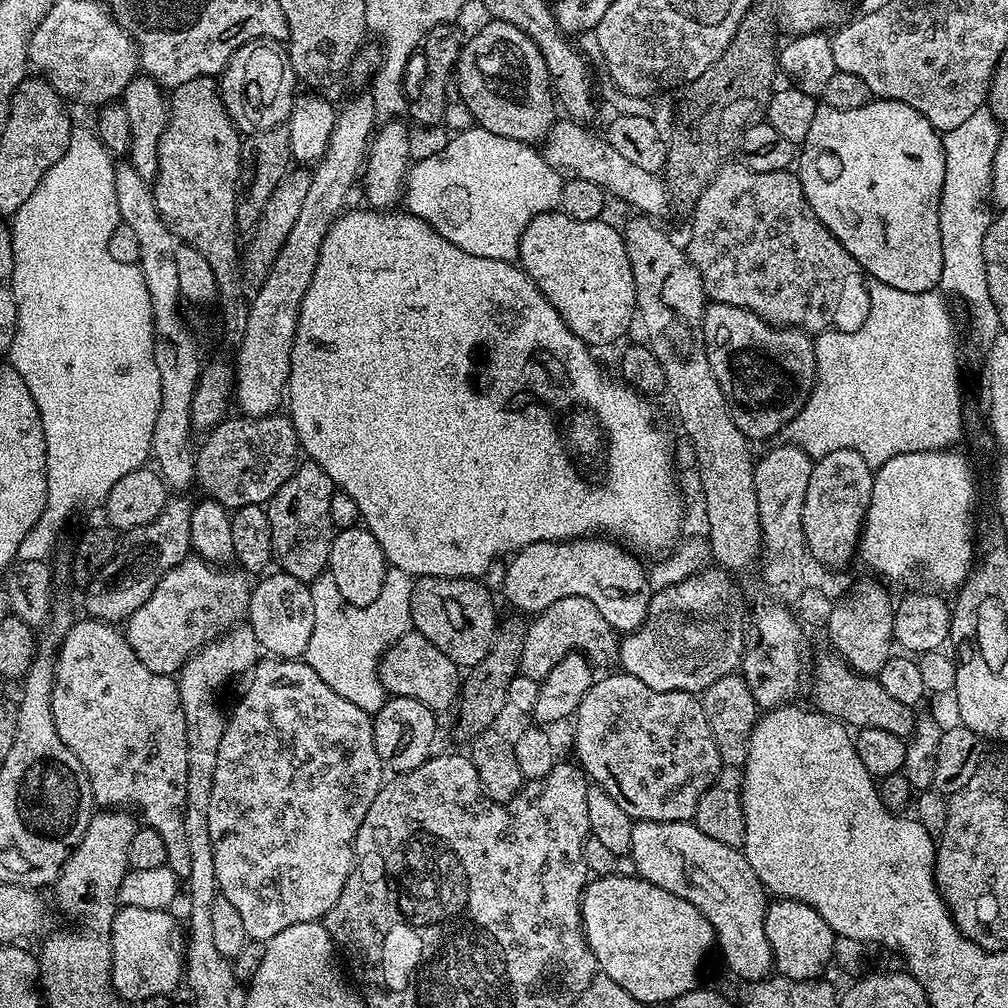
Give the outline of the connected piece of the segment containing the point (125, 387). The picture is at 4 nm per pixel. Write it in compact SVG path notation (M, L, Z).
M73 127L70 142L66 146L66 154L62 154L62 158L58 158L58 162L54 162L54 166L46 170L42 182L38 182L38 190L34 190L34 194L30 194L26 202L22 202L22 206L10 220L12 253L14 254L12 293L16 303L16 333L6 356L12 369L26 382L38 406L38 414L42 418L42 434L46 438L46 494L48 495L46 506L42 510L42 518L38 518L30 534L26 534L18 546L16 555L21 561L47 561L48 555L55 550L56 543L60 540L60 531L67 526L68 519L87 504L103 505L114 482L118 482L118 478L126 478L126 474L134 470L145 467L152 454L154 422L158 422L158 410L162 406L162 378L158 376L158 362L155 361L154 356L157 335L152 327L150 290L146 290L146 278L142 274L139 263L117 262L114 258L110 258L108 249L110 234L114 234L114 230L122 222L118 210L118 197L114 194L115 169L116 164L112 153L106 150L106 146L95 131L91 127Z

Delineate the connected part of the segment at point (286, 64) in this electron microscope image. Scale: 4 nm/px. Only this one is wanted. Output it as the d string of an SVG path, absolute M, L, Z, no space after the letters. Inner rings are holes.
M270 39L248 41L237 49L218 83L230 118L244 134L281 127L292 112L295 88L298 88L287 47L279 40Z

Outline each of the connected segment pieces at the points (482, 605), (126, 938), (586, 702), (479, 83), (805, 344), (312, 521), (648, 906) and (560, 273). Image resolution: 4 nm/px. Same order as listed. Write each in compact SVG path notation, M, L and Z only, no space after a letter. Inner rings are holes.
M422 576L412 585L410 610L413 629L434 642L446 658L464 670L486 658L498 627L492 596L480 583L479 579L466 576Z
M138 906L121 907L112 920L112 982L121 1001L139 1002L155 996L171 997L176 987L181 987L185 975L182 932L176 929L176 920L168 910L142 910Z
M616 670L613 676L604 676L601 680L600 677L593 679L590 690L586 690L586 698L582 698L582 702L578 706L574 717L574 723L576 723L577 756L575 759L578 761L579 767L584 769L584 774L588 777L589 781L591 781L595 787L606 790L606 794L610 794L610 798L614 798L614 802L618 802L618 806L622 806L622 810L626 810L626 814L631 816L633 821L691 821L696 815L696 807L702 798L702 794L713 784L717 774L720 773L722 761L718 754L718 746L714 742L714 734L710 730L710 722L706 722L706 714L702 710L699 699L697 699L693 693L654 690L650 686L646 686L646 682L634 678L630 673L623 670Z
M489 19L487 23L473 36L471 34L465 39L455 66L454 91L462 98L462 102L466 102L473 121L477 125L481 124L484 127L481 129L487 135L535 145L547 137L548 131L558 119L558 101L552 91L552 79L546 70L546 62L538 46L534 46L532 39L518 30L518 26L493 19Z
M712 302L704 310L704 345L710 358L710 370L714 370L714 378L718 378L722 394L728 399L734 426L738 426L749 441L768 440L779 432L781 435L810 398L816 381L816 346L804 329L768 324L745 308Z
M304 462L268 501L272 554L279 571L305 582L325 575L334 535L330 518L330 498L334 491L332 480L319 464Z
M598 876L589 879L588 884L584 888L584 893L580 899L580 917L582 918L582 926L584 927L584 937L588 943L588 948L594 954L599 971L603 975L614 978L614 982L618 982L618 986L622 990L626 990L626 994L630 994L634 998L638 998L638 1002L642 1002L645 1006L652 1004L671 1005L672 1001L677 1000L682 994L686 994L690 989L697 987L701 983L700 967L704 964L704 959L708 956L708 951L714 948L714 933L710 922L702 914L702 910L698 910L698 906L690 906L690 902L686 902L686 898L678 898L678 894L670 894L666 890L662 890L662 886L651 884L649 880L642 880L639 876Z
M553 210L535 216L520 235L519 267L536 283L538 290L542 290L550 306L558 310L568 329L589 346L614 343L631 326L632 320L634 324L637 315L634 274L624 237L619 227L607 224L605 220L579 221L561 210Z

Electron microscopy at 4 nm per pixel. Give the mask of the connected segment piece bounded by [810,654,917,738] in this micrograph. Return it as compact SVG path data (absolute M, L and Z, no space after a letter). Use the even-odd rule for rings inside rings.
M837 654L829 655L818 657L816 665L813 668L811 665L810 680L812 676L813 682L816 683L812 688L811 703L824 715L840 721L849 729L890 730L890 734L911 737L912 727L917 722L913 709L897 702L875 675L861 675L848 665L843 657Z

